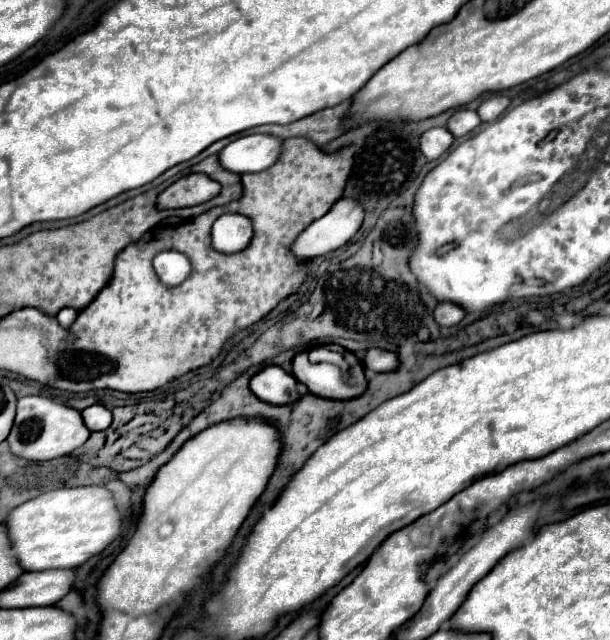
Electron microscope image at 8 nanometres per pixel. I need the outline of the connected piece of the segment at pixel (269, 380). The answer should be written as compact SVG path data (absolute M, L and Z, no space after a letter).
M268 365L250 379L252 393L272 405L286 405L298 399L296 379L278 365Z

